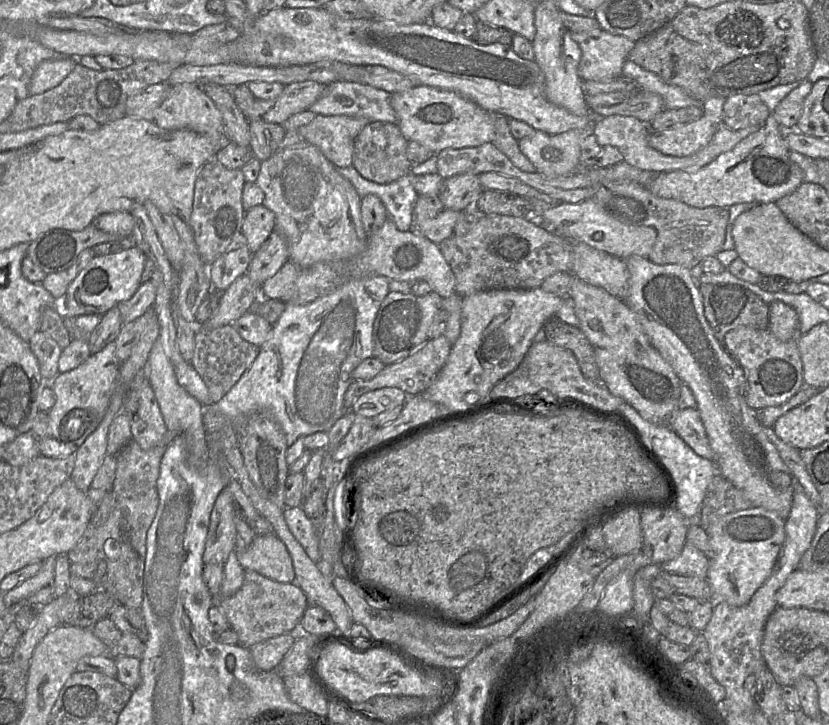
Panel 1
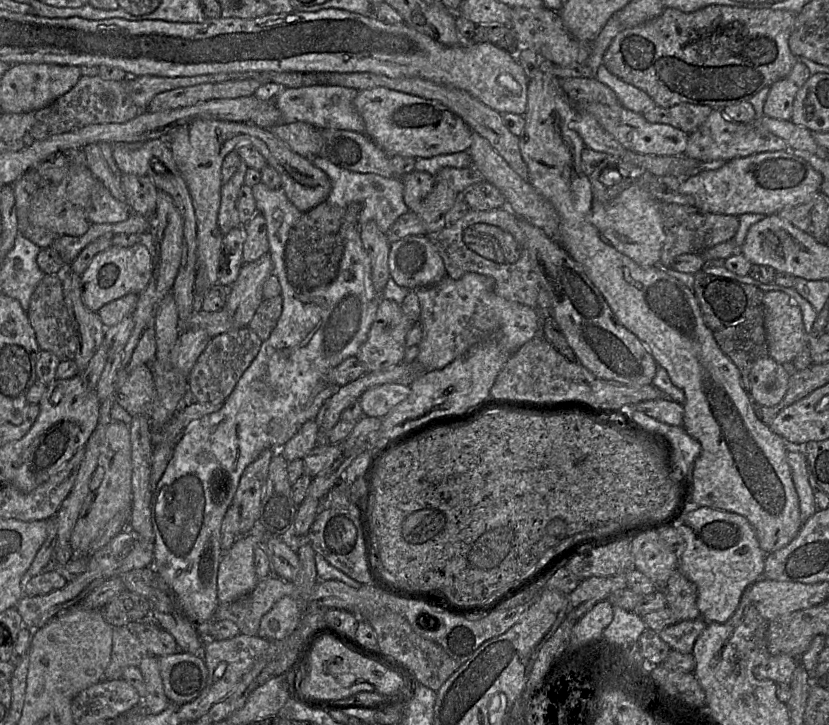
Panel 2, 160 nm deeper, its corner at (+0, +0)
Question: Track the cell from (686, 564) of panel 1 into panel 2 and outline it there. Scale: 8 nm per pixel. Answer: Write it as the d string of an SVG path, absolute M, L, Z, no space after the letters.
M679 570L674 571L665 587L667 607L679 621L695 620L701 617L697 607L697 587Z

